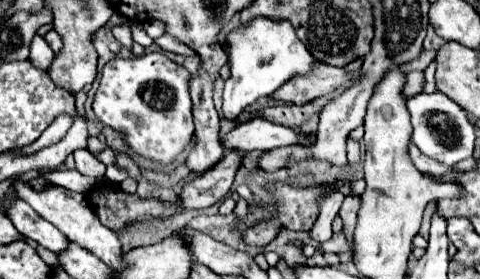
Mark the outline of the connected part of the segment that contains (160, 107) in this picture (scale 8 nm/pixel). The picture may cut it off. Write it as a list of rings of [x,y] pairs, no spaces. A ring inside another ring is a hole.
[[[147,53],[131,59],[115,57],[103,67],[93,111],[99,121],[119,131],[137,155],[167,165],[193,137],[189,77],[185,67],[177,65],[163,53]]]

